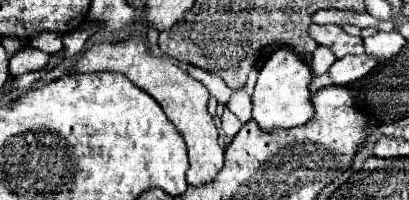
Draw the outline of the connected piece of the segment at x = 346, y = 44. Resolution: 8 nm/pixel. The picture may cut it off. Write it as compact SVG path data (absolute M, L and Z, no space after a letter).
M315 25L309 27L309 35L317 41L317 45L325 45L335 53L335 57L343 57L347 53L365 53L363 39L361 37L349 37L341 27L329 27L329 25Z

